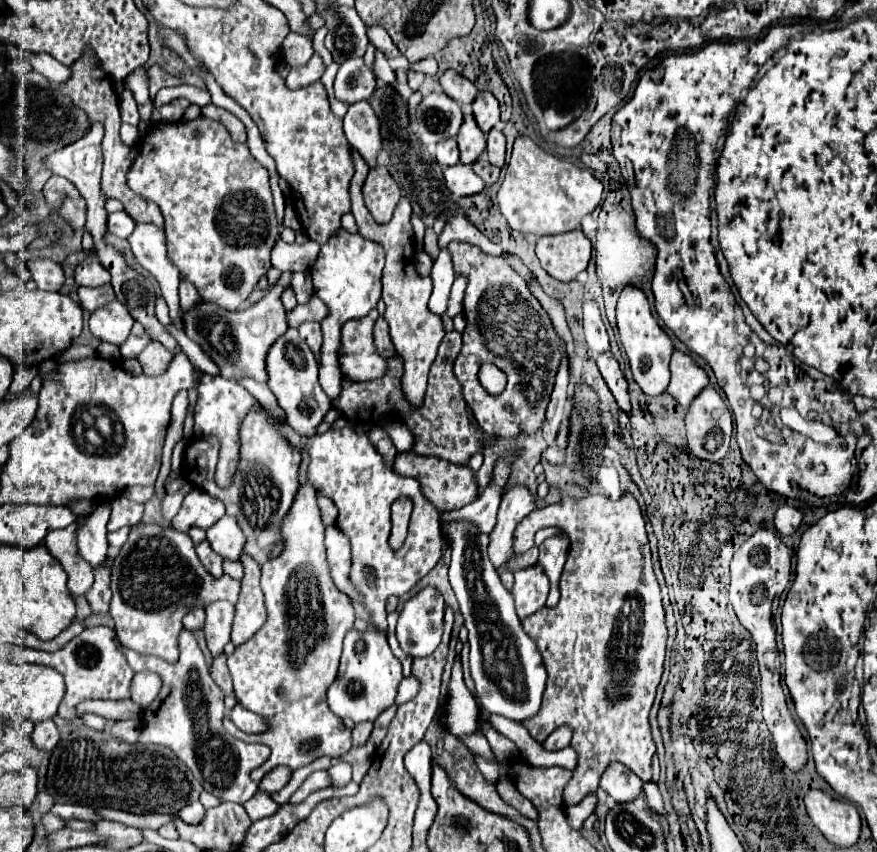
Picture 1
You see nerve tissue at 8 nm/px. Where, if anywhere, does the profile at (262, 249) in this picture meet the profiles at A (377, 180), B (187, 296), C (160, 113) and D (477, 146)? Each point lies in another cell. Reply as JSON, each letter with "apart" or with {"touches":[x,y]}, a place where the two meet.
{"A":"apart","B":{"touches":[193,286]},"C":{"touches":[167,122]},"D":"apart"}

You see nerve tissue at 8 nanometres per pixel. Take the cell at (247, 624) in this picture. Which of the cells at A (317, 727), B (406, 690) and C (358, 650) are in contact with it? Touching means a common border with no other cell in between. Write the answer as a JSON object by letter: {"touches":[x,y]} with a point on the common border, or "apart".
{"A":{"touches":[265,607]},"B":"apart","C":"apart"}

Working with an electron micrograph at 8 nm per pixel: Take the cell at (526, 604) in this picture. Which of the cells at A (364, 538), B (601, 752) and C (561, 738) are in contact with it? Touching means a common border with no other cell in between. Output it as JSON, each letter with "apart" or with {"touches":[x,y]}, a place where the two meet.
{"A":"apart","B":{"touches":[532,613]},"C":"apart"}

